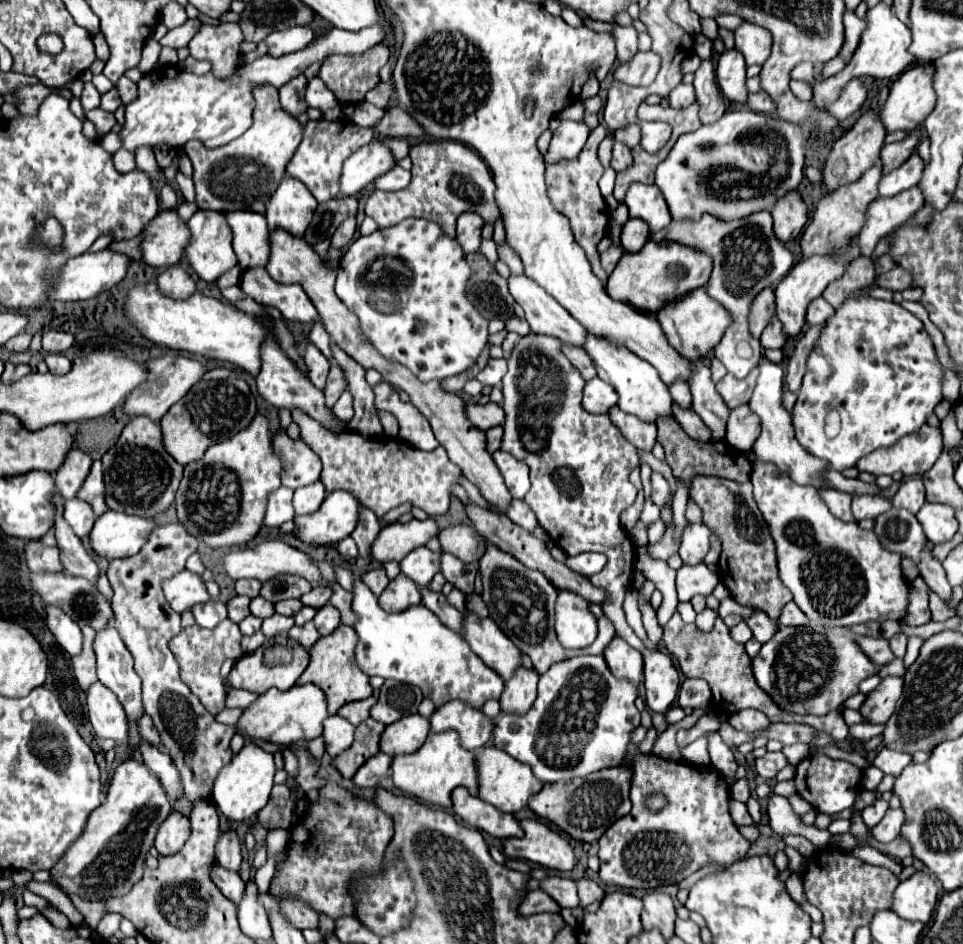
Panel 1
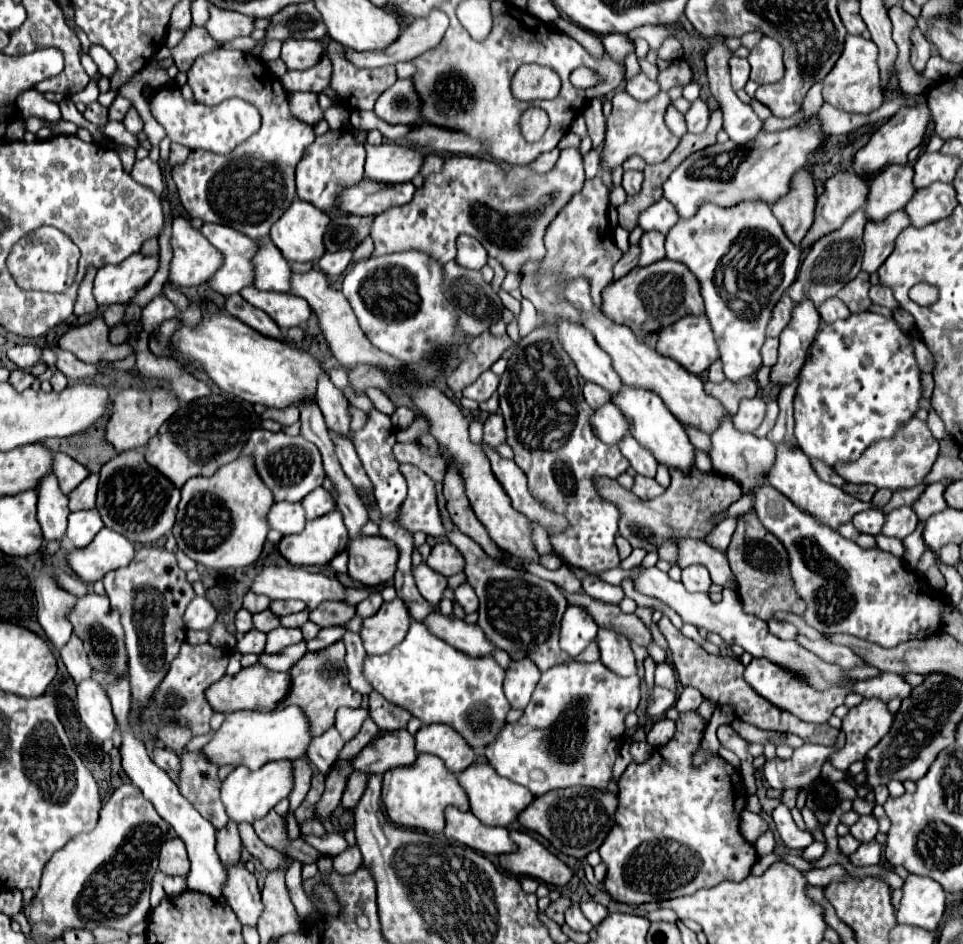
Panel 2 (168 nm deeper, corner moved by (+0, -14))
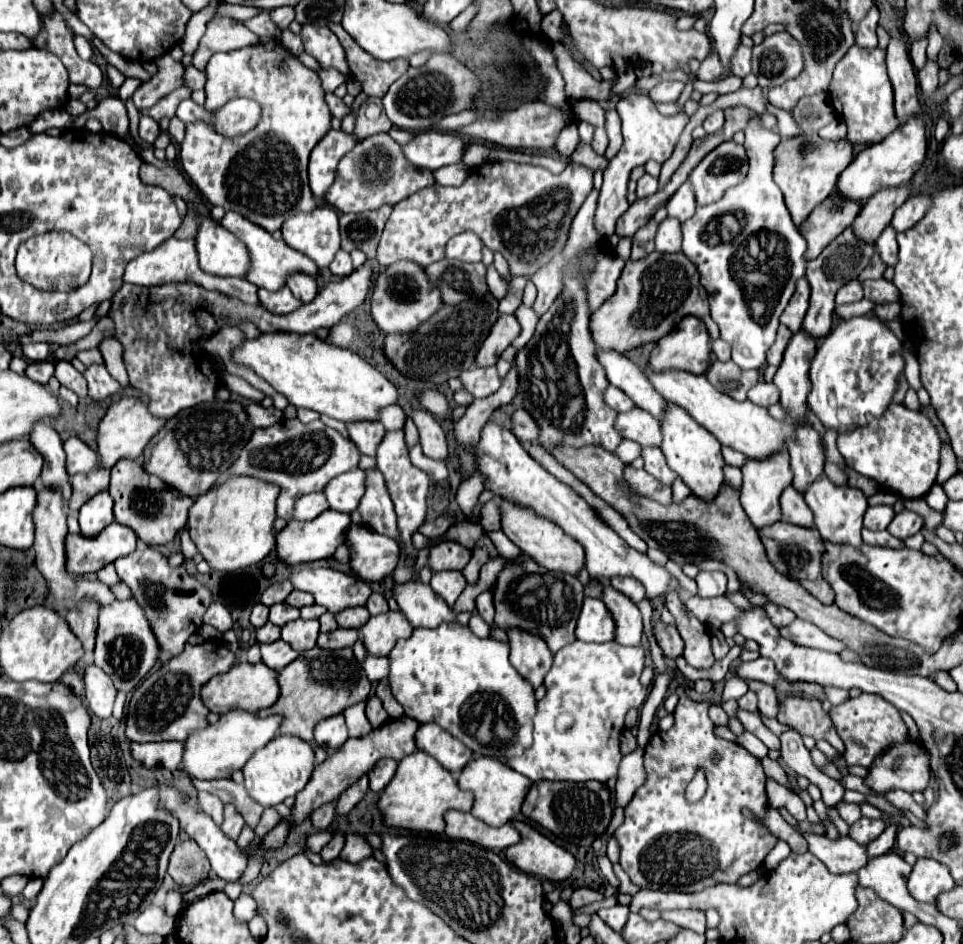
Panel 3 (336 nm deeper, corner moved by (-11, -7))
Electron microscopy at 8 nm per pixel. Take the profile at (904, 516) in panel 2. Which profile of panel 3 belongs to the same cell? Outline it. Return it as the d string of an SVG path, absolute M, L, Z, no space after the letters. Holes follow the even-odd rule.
M904 509L902 513L898 513L892 519L892 523L888 525L888 531L898 539L906 539L906 537L918 533L922 529L922 525L924 525L924 519L918 513Z

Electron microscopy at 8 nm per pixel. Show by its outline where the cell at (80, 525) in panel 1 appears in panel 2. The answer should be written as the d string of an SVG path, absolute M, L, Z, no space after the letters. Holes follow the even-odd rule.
M97 510L87 512L71 512L69 514L69 528L67 528L67 540L75 548L87 546L95 534L103 528L103 520L97 514Z

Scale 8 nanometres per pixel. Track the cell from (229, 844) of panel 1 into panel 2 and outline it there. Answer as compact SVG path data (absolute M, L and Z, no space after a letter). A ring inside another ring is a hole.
M227 824L223 830L217 832L217 854L223 866L235 866L241 860L241 838L237 824Z

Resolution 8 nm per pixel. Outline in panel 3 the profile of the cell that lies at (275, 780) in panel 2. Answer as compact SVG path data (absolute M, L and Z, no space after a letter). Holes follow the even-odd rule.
M278 735L274 737L264 749L256 751L248 763L244 765L244 785L246 791L254 801L258 801L264 807L282 803L288 797L296 797L298 791L304 789L304 785L310 781L314 769L314 749L310 743L296 735Z

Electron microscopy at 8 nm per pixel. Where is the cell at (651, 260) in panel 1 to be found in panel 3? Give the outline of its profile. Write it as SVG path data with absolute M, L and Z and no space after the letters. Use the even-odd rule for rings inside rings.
M654 251L638 261L626 261L618 279L616 293L592 313L590 333L600 349L626 353L640 345L662 339L686 315L698 317L706 325L712 341L720 337L718 325L714 325L710 317L706 291L700 285L700 277L694 263L682 253L668 255Z

